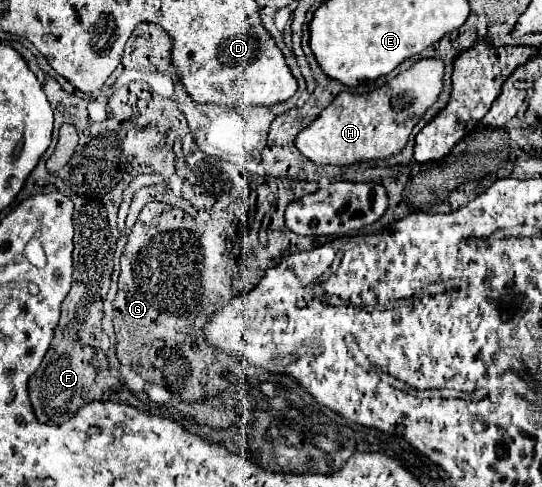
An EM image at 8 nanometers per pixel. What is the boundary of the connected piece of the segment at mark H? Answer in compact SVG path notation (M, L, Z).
M419 59L407 71L375 89L373 93L355 95L339 93L319 117L305 127L295 147L301 155L317 165L351 165L355 161L385 159L401 153L407 139L429 105L435 103L443 87L443 63L439 59Z

